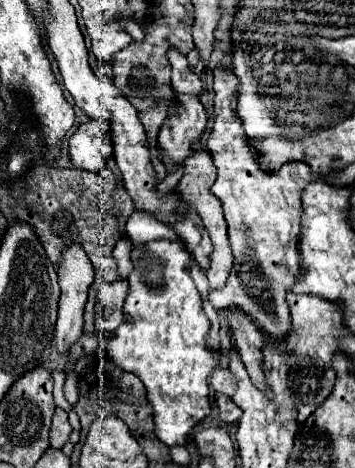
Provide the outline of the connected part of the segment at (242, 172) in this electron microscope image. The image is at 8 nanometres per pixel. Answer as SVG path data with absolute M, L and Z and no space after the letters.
M222 67L214 69L214 117L206 147L216 165L216 183L212 193L222 201L228 223L228 239L232 247L232 269L222 289L210 291L208 299L214 309L240 307L244 309L268 335L280 339L292 333L290 309L286 293L298 283L302 275L298 243L300 243L300 215L302 191L312 181L312 171L306 163L288 163L278 173L266 175L256 161L254 149L242 135L242 125L236 111L238 79Z

